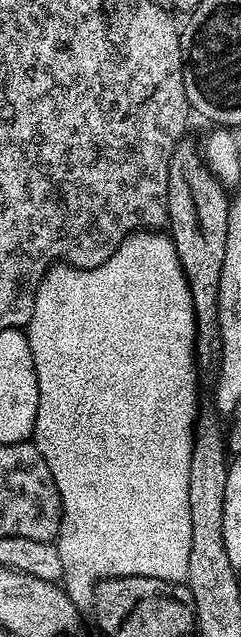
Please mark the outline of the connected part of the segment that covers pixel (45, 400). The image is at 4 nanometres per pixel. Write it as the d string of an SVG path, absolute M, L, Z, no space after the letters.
M142 228L130 234L104 264L90 270L82 270L73 264L50 266L37 289L35 308L27 327L31 356L35 360L35 376L39 380L39 408L31 441L43 460L47 460L47 468L51 468L55 488L61 497L63 538L69 542L78 538L83 545L93 549L89 554L89 562L93 566L70 561L63 568L63 589L79 608L84 607L84 602L85 605L92 603L93 587L103 578L147 576L168 582L185 582L187 579L187 556L191 556L191 508L187 504L187 476L191 472L193 428L197 425L199 413L199 406L196 406L198 363L190 351L192 319L189 294L186 293L188 280L176 252L176 241L161 233L165 232Z

